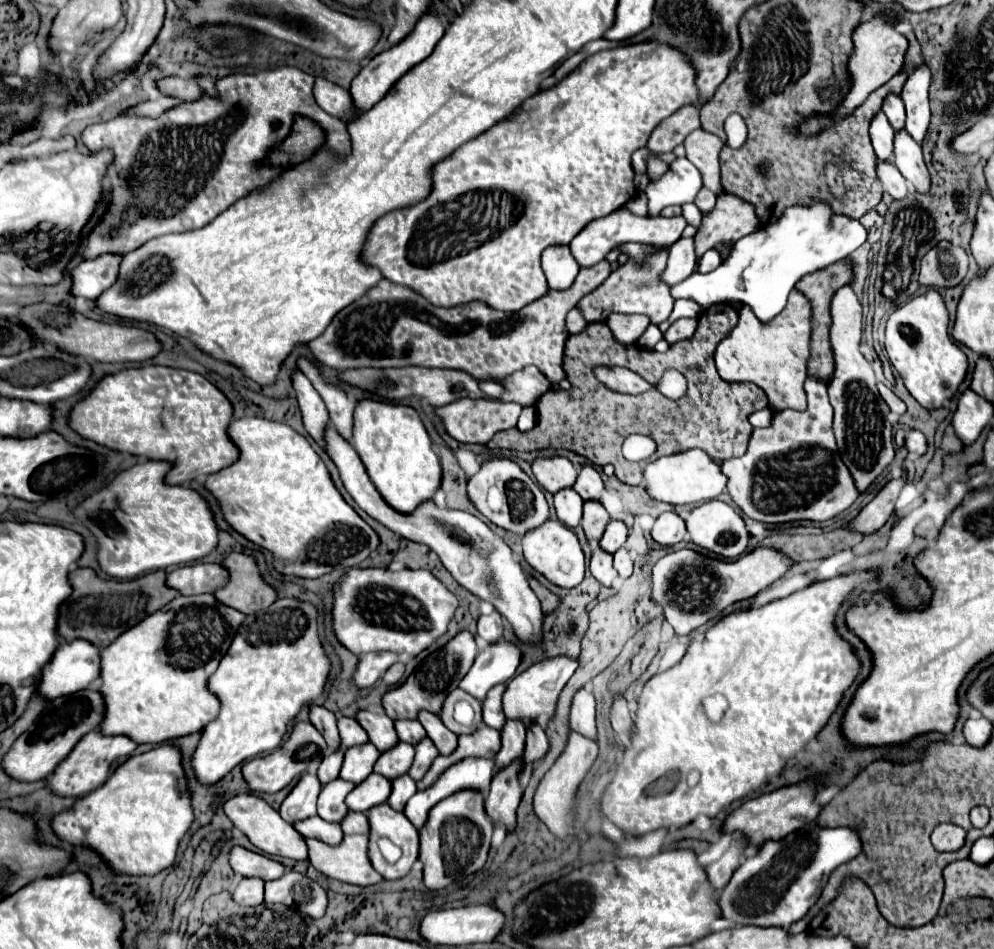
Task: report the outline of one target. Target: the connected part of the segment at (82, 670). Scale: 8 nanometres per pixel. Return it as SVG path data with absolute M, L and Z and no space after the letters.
M70 641L70 643L60 643L60 647L54 651L52 659L44 665L40 673L40 683L36 687L36 695L40 695L44 701L54 701L64 695L74 695L76 691L86 689L98 679L98 649L92 649L88 641Z

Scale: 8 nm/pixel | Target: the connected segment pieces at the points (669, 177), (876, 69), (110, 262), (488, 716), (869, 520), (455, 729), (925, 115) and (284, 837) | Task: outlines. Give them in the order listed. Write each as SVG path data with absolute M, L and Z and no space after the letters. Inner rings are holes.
M676 159L670 165L670 171L664 173L660 179L652 181L646 187L648 197L648 215L660 215L660 211L668 205L684 205L692 203L698 191L702 189L702 175L700 171L686 159Z
M874 15L870 21L864 21L862 25L856 27L854 31L854 53L850 57L850 73L854 75L854 83L852 89L848 91L848 95L844 97L842 105L838 107L834 119L846 117L852 109L856 109L874 89L878 89L880 85L884 85L888 79L892 79L904 63L904 53L908 49L908 39L904 35L900 35L894 25L890 23L890 15Z
M104 255L92 261L82 261L78 267L70 271L72 287L70 295L96 299L112 281L116 281L116 267L120 265L120 257Z
M496 685L490 689L482 703L482 713L484 713L484 723L492 729L502 729L504 727L504 711L502 711L502 695L504 695L506 685Z
M902 475L900 479L888 481L882 487L882 491L856 515L856 519L852 519L848 523L848 529L862 533L862 535L876 533L894 513L894 503L896 503L904 483L906 483L906 475Z
M454 689L454 691L452 691L448 697L446 697L446 701L444 701L444 705L442 705L440 719L442 719L442 723L444 723L444 725L446 725L446 727L448 727L452 733L456 733L456 735L462 735L462 733L474 733L474 731L478 729L478 725L482 723L480 701L476 701L472 695L468 695L468 693L466 693L466 691L462 691L462 689ZM458 699L466 699L466 701L470 701L470 705L474 707L474 711L476 711L474 725L466 727L466 725L460 725L460 723L456 723L456 721L454 721L452 713L454 713L454 703L456 703Z
M930 69L926 71L914 71L910 73L900 97L906 107L906 129L908 135L922 143L928 125L930 125L930 107L928 107L928 87L930 87Z
M254 793L234 795L232 799L228 799L224 803L224 813L234 823L234 827L240 829L248 837L248 841L254 847L258 847L262 853L280 855L280 857L288 857L288 859L306 859L308 857L308 849L306 849L304 837L290 823L286 823L278 815L278 811L274 811L264 799L256 797Z

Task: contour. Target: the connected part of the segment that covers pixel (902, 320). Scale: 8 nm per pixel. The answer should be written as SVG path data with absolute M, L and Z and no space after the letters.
M930 289L920 297L914 297L904 307L898 307L886 323L886 353L894 369L900 373L910 395L924 409L938 409L946 399L952 399L960 383L966 377L968 361L960 345L950 337L948 331L948 309L938 295Z

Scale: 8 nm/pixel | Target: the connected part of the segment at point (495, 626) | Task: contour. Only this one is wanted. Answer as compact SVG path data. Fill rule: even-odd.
M498 611L478 617L478 637L488 643L496 643L498 639L502 639L502 615Z

